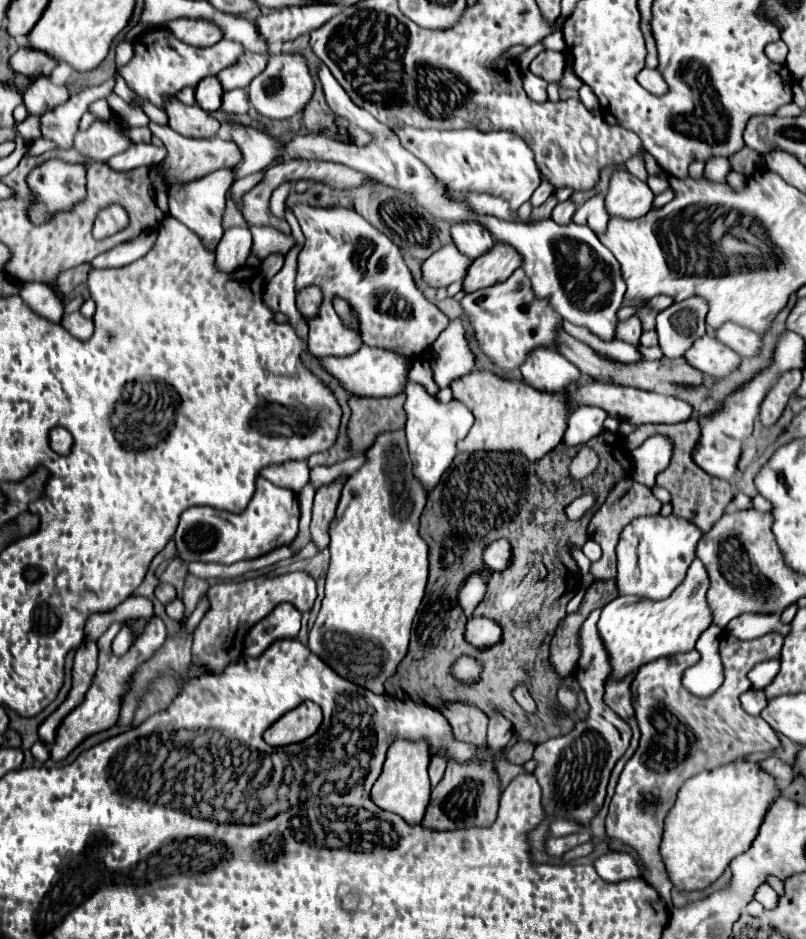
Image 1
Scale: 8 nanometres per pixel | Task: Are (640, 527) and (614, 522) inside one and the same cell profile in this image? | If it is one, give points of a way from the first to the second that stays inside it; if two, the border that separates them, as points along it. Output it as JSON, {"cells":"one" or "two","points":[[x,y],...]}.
{"cells":"two","points":[[615,579],[617,575],[616,547],[624,527],[636,517],[659,514]]}

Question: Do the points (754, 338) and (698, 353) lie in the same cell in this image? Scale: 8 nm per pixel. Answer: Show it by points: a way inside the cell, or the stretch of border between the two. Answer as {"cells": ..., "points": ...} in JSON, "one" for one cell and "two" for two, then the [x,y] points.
{"cells":"two","points":[[715,337],[716,339],[720,340],[720,343],[727,345],[728,347],[730,347],[730,349],[736,351],[738,355],[741,355],[742,359]]}

